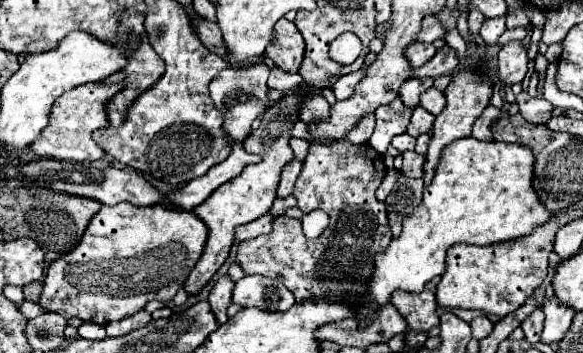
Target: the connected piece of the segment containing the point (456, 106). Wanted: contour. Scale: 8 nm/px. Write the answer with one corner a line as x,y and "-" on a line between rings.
465,70
461,74
457,74
451,84
447,86
445,90
445,100
447,100
447,106
445,110
435,118
435,126
433,126
433,136
431,136
431,144
429,144
429,152
427,152
427,160
425,160
425,166
423,166
423,180
425,180
425,188
431,184
431,178
433,178
433,170
439,162
439,154
441,150
451,144
453,140
459,140
459,138
465,138
465,136
471,136
471,128
475,124
475,120
483,114
483,110
489,106
489,98
491,98
491,92
493,92
493,84
491,80
487,78
479,78
475,76
471,70

